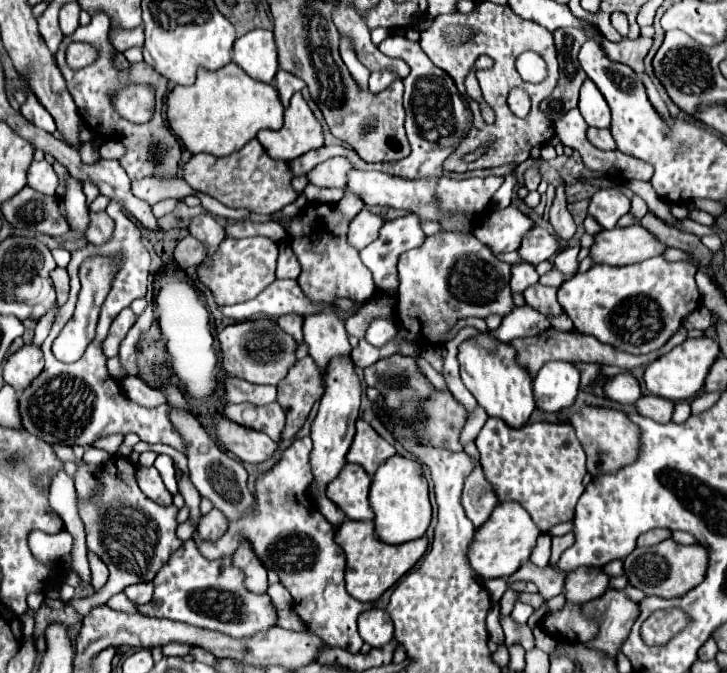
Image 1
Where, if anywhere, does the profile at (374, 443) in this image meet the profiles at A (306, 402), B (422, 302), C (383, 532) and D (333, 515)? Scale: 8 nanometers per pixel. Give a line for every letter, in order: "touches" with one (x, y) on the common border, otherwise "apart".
A: apart
B: apart
C: touches (383, 463)
D: touches (352, 441)

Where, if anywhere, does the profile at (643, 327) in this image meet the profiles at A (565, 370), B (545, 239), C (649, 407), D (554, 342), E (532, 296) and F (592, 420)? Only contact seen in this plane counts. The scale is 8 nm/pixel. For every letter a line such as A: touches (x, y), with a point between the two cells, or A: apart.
A: apart
B: apart
C: apart
D: touches (623, 350)
E: touches (558, 301)
F: apart

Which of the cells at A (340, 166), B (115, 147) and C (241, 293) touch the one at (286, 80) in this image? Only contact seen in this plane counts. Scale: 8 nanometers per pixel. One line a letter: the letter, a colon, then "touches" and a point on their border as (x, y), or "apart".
A: apart
B: apart
C: apart

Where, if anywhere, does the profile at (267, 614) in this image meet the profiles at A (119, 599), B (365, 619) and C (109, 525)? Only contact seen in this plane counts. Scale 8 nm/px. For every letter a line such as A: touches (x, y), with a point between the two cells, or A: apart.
A: touches (136, 607)
B: apart
C: touches (168, 560)

